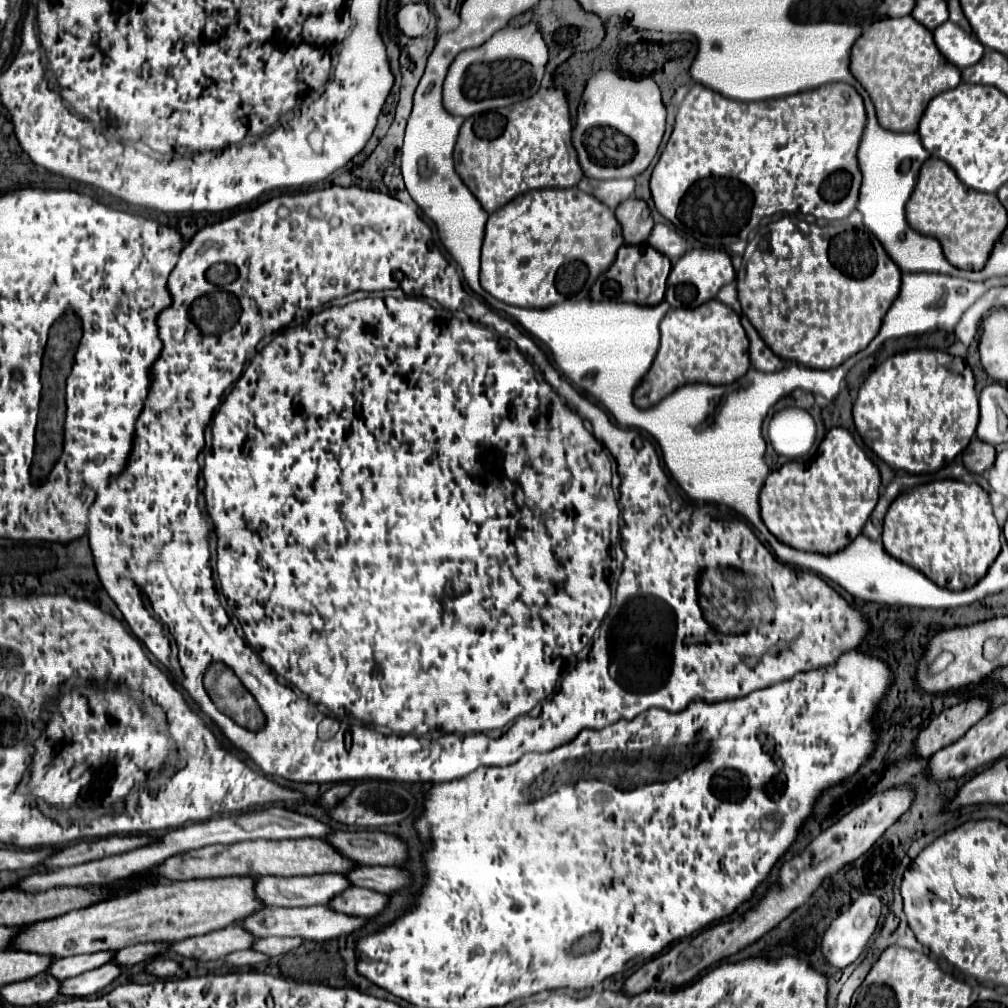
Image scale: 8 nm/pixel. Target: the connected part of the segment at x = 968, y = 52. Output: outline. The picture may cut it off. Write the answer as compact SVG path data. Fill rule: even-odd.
M946 21L934 29L934 41L940 53L960 69L976 63L984 53L984 45L980 45L978 39L962 31L952 21Z

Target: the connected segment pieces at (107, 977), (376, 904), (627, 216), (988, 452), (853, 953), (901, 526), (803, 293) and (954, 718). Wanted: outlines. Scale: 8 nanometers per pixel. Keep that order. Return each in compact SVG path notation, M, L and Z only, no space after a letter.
M110 961L104 967L86 971L84 975L76 975L72 979L64 979L60 993L70 995L70 997L74 997L74 995L76 997L90 997L90 995L102 991L108 983L112 983L120 975L120 971L124 971L124 969L126 969L124 965Z
M350 887L332 899L332 909L346 915L376 917L380 915L380 911L388 907L388 903L390 903L390 897L386 893Z
M636 197L626 199L624 203L618 205L616 219L622 225L624 241L628 245L640 245L640 243L644 243L648 239L652 227L654 227L648 203L642 201L642 199L636 199Z
M974 437L970 441L970 445L966 447L966 451L962 453L962 457L964 457L964 467L970 473L980 475L980 473L984 473L984 471L988 471L992 467L996 451L994 451L992 445L988 445L988 443Z
M860 893L860 897L856 897L850 903L850 907L832 921L832 925L828 927L828 931L824 933L824 939L822 939L822 953L830 965L842 969L858 959L858 955L864 951L868 939L872 937L872 933L876 929L880 909L882 909L880 897L874 897L872 893Z
M954 479L932 481L908 491L902 491L896 501L890 505L884 519L882 543L886 553L908 563L910 567L922 571L938 587L944 589L966 589L976 585L1000 553L1000 527L988 503L988 493L978 483L962 483Z
M792 217L762 227L748 243L742 267L738 269L738 297L744 315L756 327L760 337L784 361L804 363L812 369L838 367L848 357L866 349L876 337L886 311L900 291L900 269L886 255L882 243L864 231L848 231L848 223L840 233L826 237L828 229Z
M968 699L962 701L944 713L940 713L920 735L916 737L916 755L918 757L932 757L942 747L960 739L974 723L978 723L988 713L988 703L984 699Z

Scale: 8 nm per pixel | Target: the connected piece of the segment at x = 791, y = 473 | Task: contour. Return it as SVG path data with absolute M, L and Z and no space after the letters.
M834 427L826 433L814 457L806 461L788 461L780 469L772 471L760 491L762 519L768 531L776 535L782 543L792 543L800 551L816 553L836 553L844 549L864 527L872 509L876 507L880 491L880 471L872 459L858 447L850 431L844 427Z

